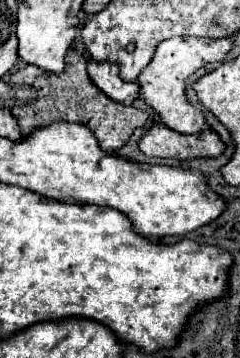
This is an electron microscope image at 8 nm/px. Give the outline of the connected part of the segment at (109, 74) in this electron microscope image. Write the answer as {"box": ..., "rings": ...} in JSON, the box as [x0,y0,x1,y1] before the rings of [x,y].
{"box":[87,60,139,104],"rings":[[[89,60],[87,74],[89,74],[91,82],[101,92],[105,92],[105,96],[109,96],[115,102],[131,104],[139,96],[139,84],[137,82],[123,82],[119,78],[119,68],[113,62]]]}

